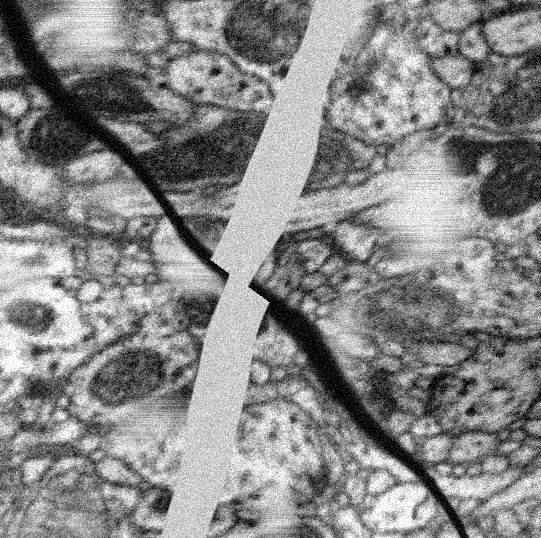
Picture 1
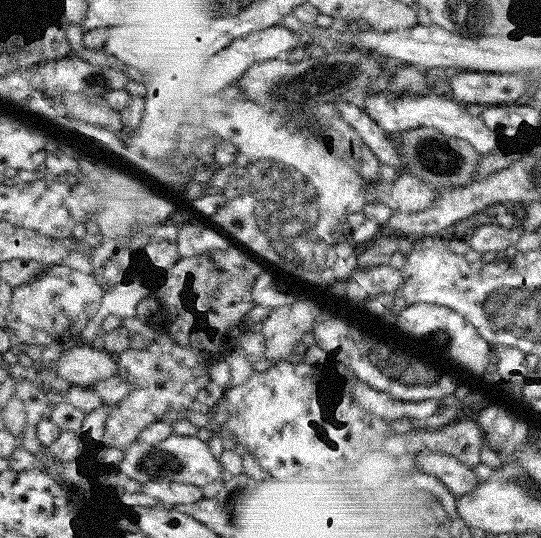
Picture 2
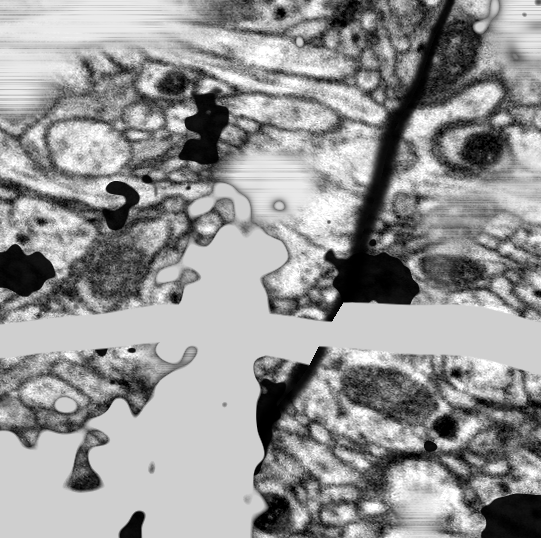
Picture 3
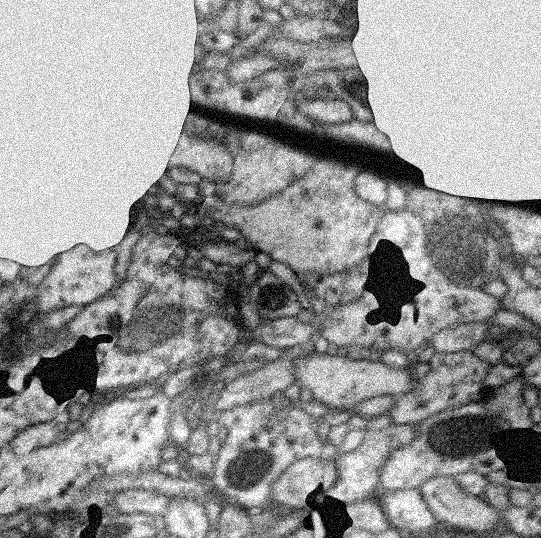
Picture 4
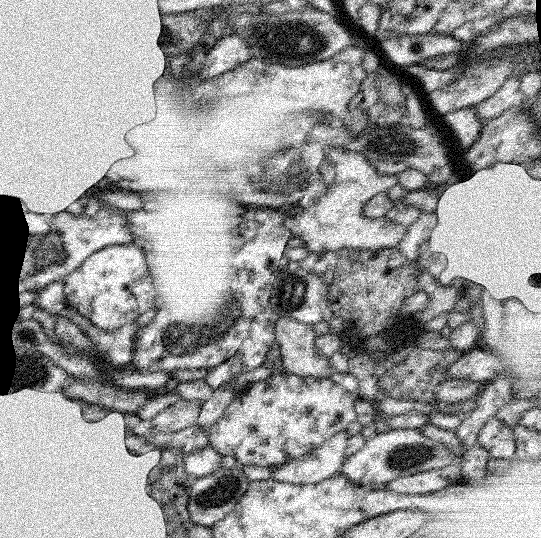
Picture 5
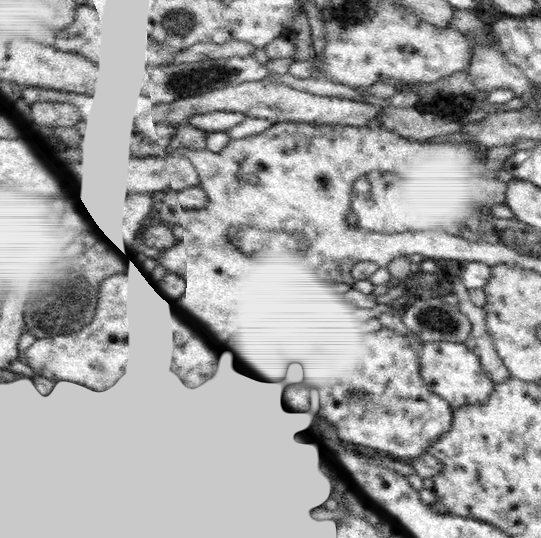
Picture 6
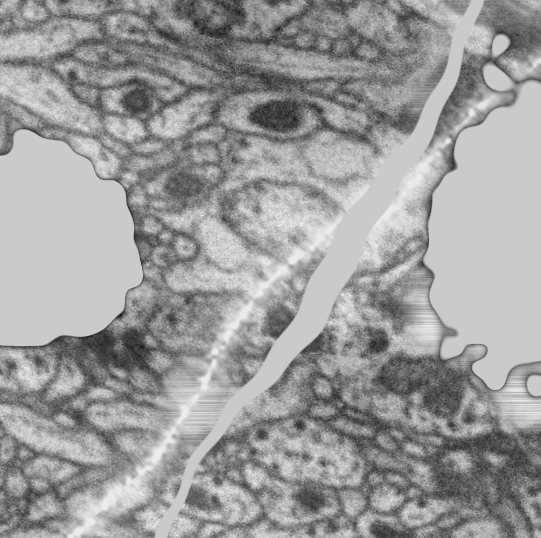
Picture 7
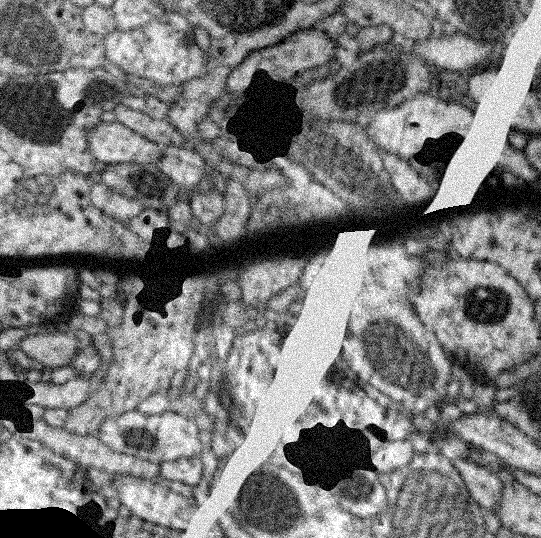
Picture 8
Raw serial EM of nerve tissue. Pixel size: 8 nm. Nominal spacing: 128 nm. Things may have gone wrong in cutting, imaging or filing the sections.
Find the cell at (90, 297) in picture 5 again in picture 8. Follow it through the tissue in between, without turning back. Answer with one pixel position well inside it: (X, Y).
(478, 315)

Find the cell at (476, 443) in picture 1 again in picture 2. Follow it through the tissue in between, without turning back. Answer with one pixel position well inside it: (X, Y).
(83, 366)

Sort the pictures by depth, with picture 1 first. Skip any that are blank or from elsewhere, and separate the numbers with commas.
1, 8, 2, 5, 7, 3, 4, 6

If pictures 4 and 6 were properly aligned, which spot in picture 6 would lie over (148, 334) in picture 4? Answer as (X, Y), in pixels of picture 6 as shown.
(368, 406)

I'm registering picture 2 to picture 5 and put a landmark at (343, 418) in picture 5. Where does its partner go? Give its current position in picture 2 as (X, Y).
(232, 419)

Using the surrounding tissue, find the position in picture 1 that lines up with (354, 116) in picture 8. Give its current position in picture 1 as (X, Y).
(157, 129)

